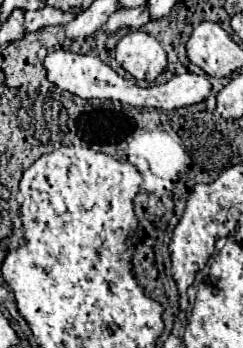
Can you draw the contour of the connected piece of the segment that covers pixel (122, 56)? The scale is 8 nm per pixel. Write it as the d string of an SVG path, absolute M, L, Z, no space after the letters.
M128 31L116 45L116 61L138 81L156 81L166 67L160 41L144 31Z

